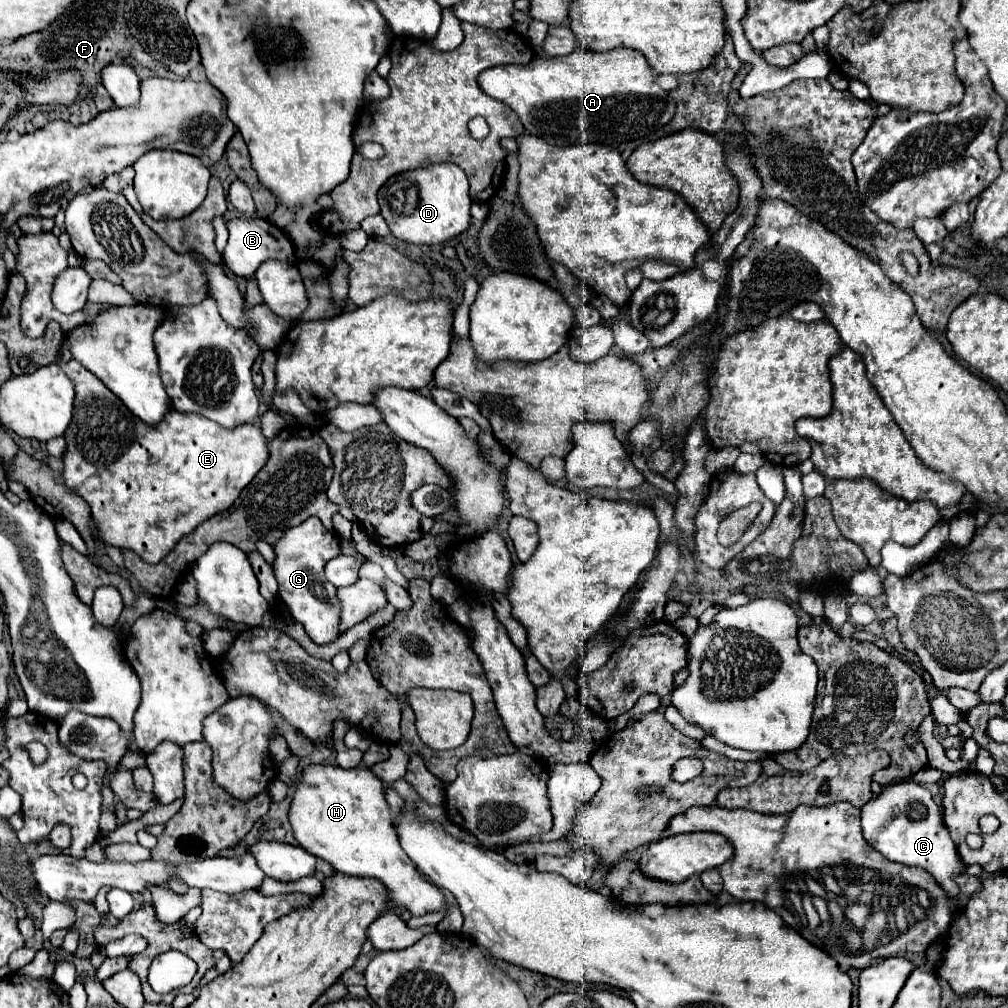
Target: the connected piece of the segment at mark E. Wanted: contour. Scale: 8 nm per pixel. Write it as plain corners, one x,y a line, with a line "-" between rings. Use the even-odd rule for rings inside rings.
74,359
64,363
64,373
76,385
74,417
68,431
64,431
64,485
90,505
92,521
104,543
118,549
130,549
148,563
162,561
184,535
196,529
198,523
228,509
268,459
268,441
260,427
252,423
228,431
202,415
168,411
156,427
148,427
148,423
132,415
94,373

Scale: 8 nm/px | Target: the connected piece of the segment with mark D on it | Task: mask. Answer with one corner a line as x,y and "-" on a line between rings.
438,163
390,177
378,191
378,203
392,235
406,243
436,245
460,235
470,223
468,179
454,163

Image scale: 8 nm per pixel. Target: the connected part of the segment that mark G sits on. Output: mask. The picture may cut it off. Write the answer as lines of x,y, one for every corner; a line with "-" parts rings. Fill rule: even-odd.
312,517
300,523
300,527
290,527
280,537
280,543
272,545
274,549
274,575
278,581
278,597
288,605
290,615
304,625
308,637
316,645
328,645
338,637
340,625
340,603
336,599
336,587
324,579
324,565
340,555
340,541
330,533
320,519

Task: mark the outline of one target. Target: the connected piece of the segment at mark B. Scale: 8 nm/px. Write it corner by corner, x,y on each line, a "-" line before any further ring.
232,217
226,223
226,227
230,231
230,239
226,243
226,249
224,249
222,257
224,257
224,265
234,275
252,277
256,273
256,269
260,267
260,263
264,263
268,259
280,259
280,261
296,263
296,251
294,251
292,241
288,239
288,235
280,227
268,223
266,219
260,219
260,217

